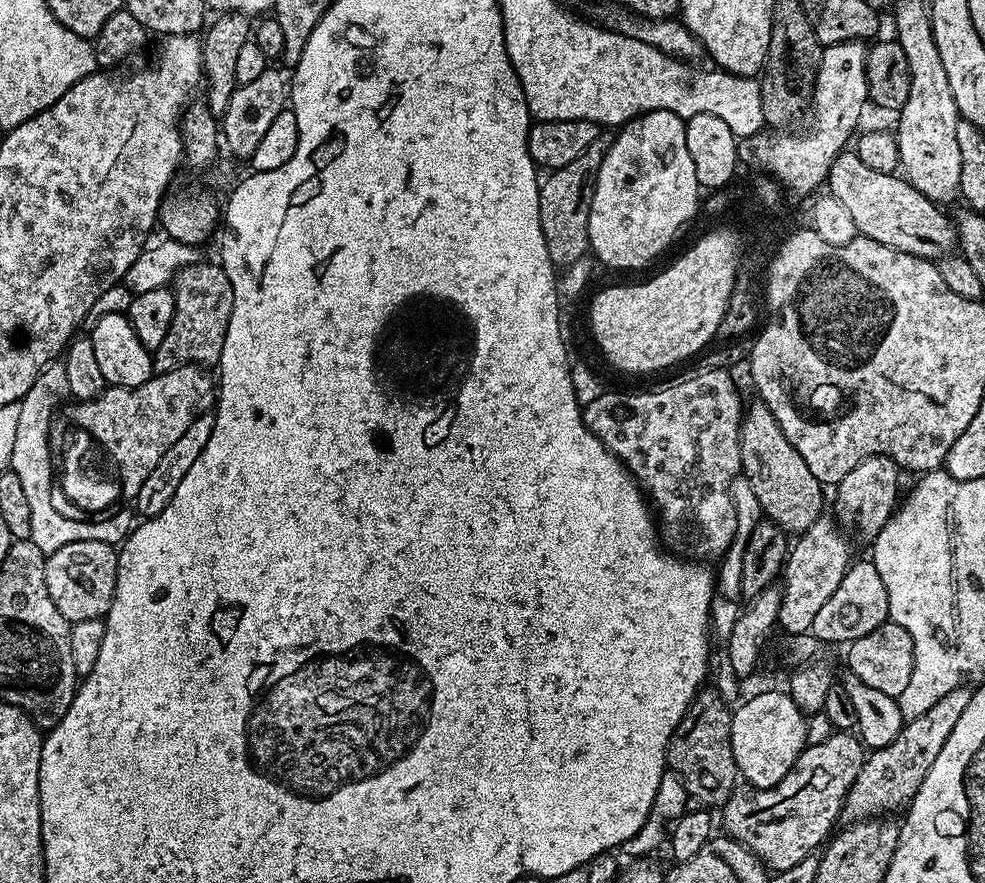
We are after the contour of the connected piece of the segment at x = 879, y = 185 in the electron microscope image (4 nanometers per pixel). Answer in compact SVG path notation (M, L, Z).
M845 150L839 152L834 158L826 177L827 191L838 202L842 202L843 208L848 211L850 218L854 218L854 226L857 233L874 242L882 242L882 246L890 246L893 250L902 250L906 254L914 254L923 260L939 261L940 257L949 255L957 247L958 237L955 223L943 212L937 201L926 198L914 186L908 183L900 174L881 174L879 170L870 170L870 166L857 158L855 151Z

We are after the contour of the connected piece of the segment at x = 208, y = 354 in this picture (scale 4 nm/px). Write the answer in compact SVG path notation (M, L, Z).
M199 262L182 268L170 287L174 294L174 322L170 322L166 338L162 338L162 346L154 350L153 373L169 372L184 364L219 365L230 314L234 310L234 286L230 286L230 278L226 278L219 263Z

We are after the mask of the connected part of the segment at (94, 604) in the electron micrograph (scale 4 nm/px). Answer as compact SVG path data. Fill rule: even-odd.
M93 540L66 542L66 546L47 553L44 561L46 590L50 590L54 606L58 606L58 610L62 610L64 617L72 624L107 617L116 589L119 561L113 545Z

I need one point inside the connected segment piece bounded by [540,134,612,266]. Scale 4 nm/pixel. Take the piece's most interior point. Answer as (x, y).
(565, 195)

